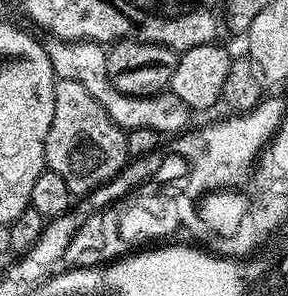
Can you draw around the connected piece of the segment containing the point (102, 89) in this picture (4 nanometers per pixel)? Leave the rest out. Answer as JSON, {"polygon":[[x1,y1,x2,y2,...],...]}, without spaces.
{"polygon":[[52,38,49,41,47,41,46,47,53,76,57,80,78,82,78,86,84,87,94,97,94,102,98,102,98,106,102,106,102,110,106,110,106,114,110,114,110,118,118,127,125,130,149,128,161,134,167,134,167,132,180,134,189,127,190,109,184,105,182,98,178,98,170,90,154,96,127,96,125,92,115,88,110,82,106,70,108,53,105,45,98,44,94,40]]}

